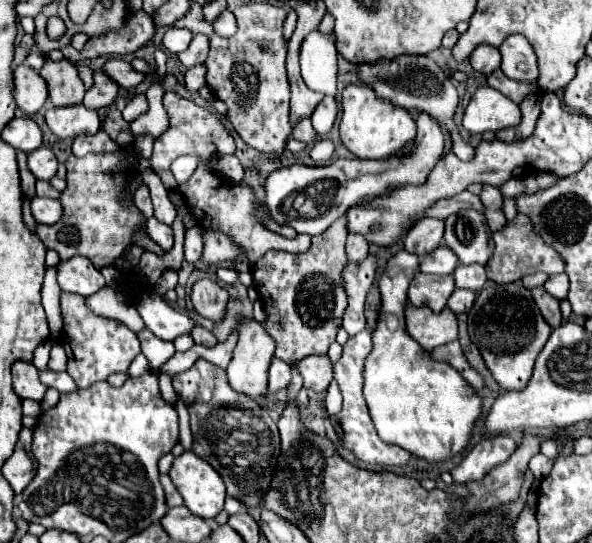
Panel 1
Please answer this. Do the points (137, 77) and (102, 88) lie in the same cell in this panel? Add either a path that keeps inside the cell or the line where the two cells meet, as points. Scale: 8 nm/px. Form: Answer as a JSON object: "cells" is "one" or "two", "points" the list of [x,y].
{"cells":"two","points":[[102,69],[110,78],[112,78],[114,82],[117,82],[118,86],[121,87]]}

